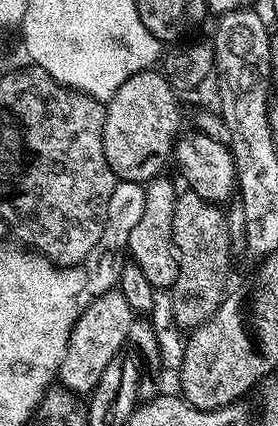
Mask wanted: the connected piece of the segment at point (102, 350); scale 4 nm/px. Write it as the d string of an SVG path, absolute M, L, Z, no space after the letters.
M119 289L107 291L91 301L73 326L67 353L61 362L59 383L78 396L85 397L92 393L99 385L99 377L103 377L103 369L107 369L115 356L122 354L133 318L135 312L131 305L127 305L127 297L123 297Z

